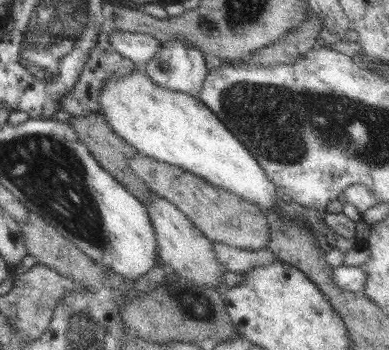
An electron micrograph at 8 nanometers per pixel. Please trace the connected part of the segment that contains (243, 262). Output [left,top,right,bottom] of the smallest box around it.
[213,242,276,276]

